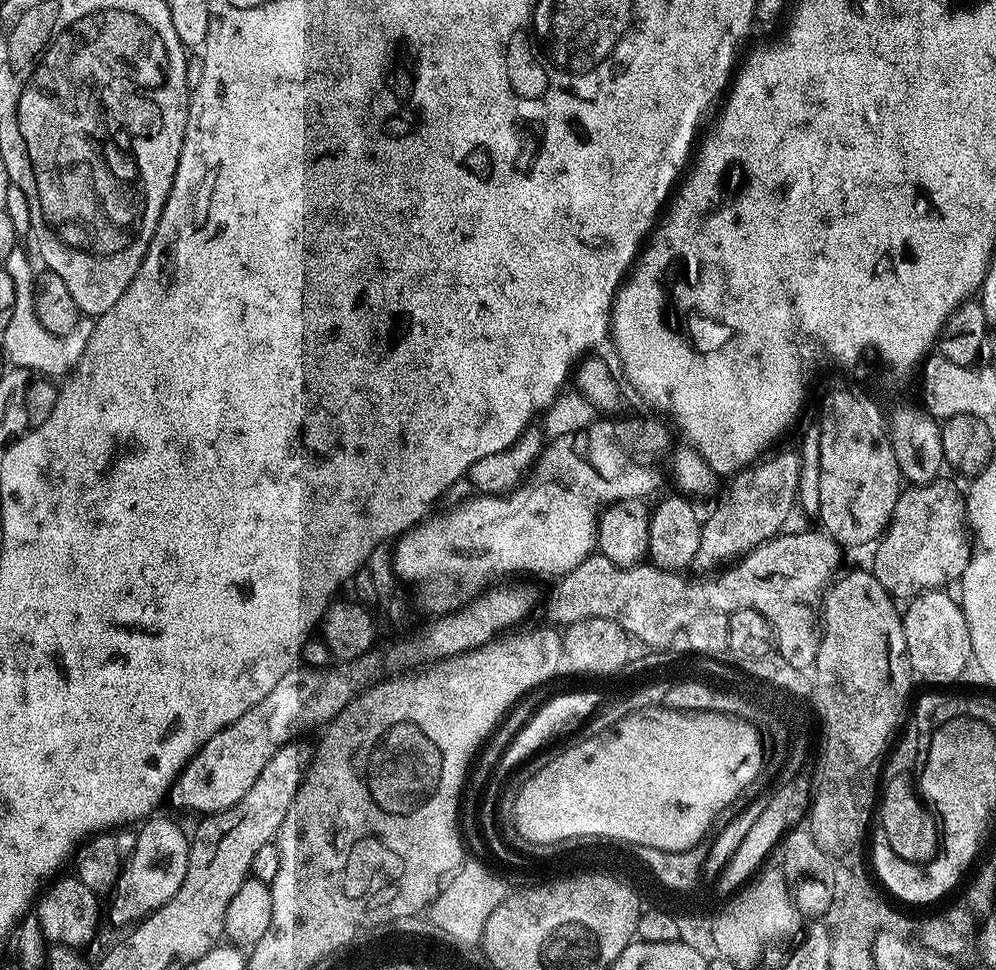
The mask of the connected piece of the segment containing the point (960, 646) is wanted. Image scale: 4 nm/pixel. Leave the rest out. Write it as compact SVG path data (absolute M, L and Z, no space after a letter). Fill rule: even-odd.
M937 590L935 592L923 592L921 596L913 596L907 601L902 612L904 633L906 634L906 650L908 661L912 667L913 677L917 681L925 680L928 686L940 686L936 684L952 684L968 668L968 663L973 663L972 642L968 622L959 599L951 596L951 591Z

